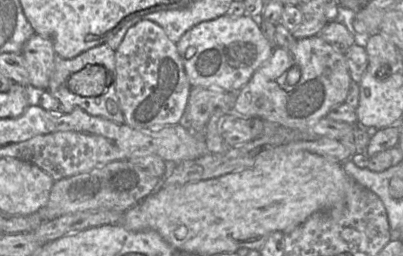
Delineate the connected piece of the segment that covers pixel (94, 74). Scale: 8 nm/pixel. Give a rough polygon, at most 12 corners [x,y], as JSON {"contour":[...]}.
{"contour":[[87,65],[67,80],[68,89],[96,97],[106,89],[107,71]]}

